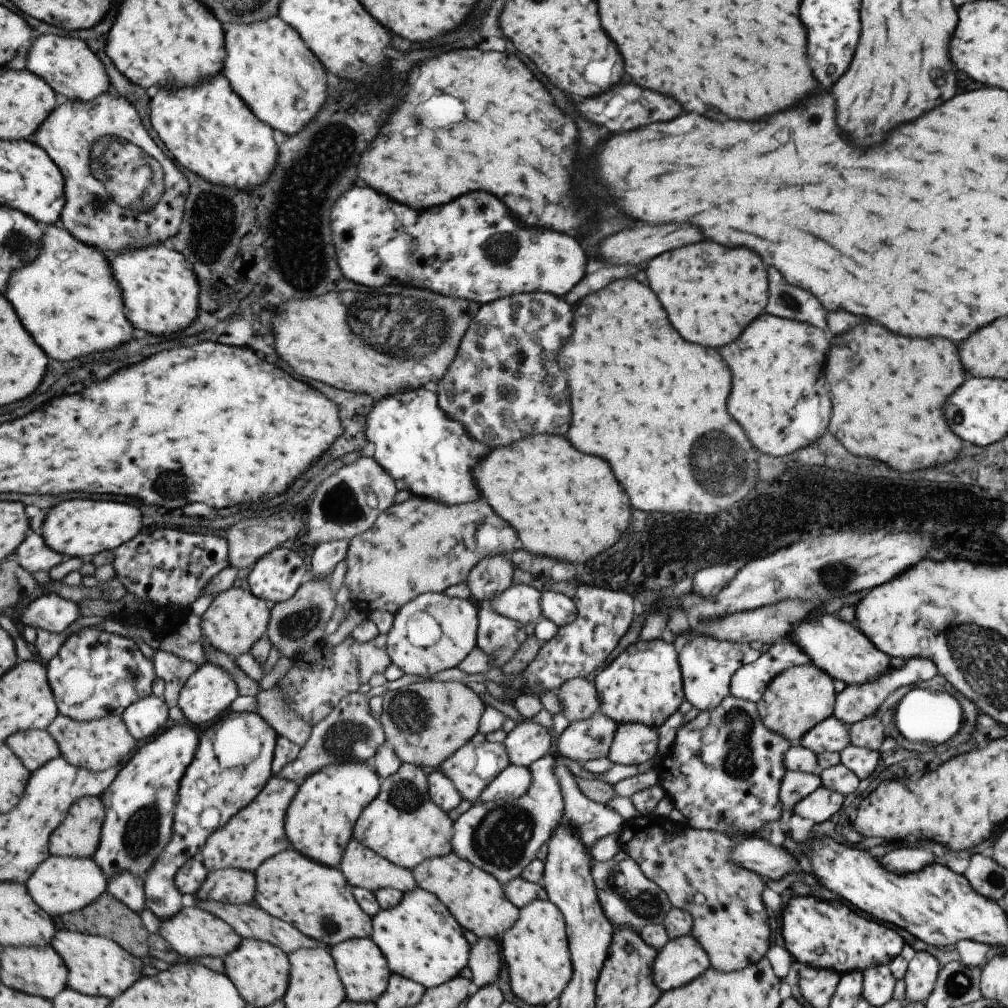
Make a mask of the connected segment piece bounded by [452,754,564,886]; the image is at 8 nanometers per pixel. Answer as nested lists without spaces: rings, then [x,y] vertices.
[[[545,754],[528,770],[531,787],[517,799],[485,803],[481,800],[455,821],[454,852],[478,868],[492,873],[502,886],[523,875],[524,869],[536,859],[539,848],[549,842],[563,817],[563,796],[553,776],[555,758]]]

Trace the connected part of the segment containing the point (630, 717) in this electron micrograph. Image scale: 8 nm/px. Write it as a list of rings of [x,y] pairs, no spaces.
[[[664,637],[636,641],[621,652],[592,681],[599,699],[599,712],[617,725],[640,723],[657,729],[684,701],[677,649]]]

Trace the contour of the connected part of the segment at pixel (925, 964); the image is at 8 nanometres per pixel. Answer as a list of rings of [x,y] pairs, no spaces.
[[[915,951],[902,978],[905,984],[905,1001],[923,1003],[933,990],[939,969],[933,956],[925,951]]]

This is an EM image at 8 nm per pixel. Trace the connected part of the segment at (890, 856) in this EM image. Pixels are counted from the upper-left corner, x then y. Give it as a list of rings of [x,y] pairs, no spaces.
[[[899,848],[899,850],[891,850],[891,852],[883,854],[881,858],[877,858],[877,862],[887,872],[905,874],[905,872],[917,872],[917,870],[921,870],[923,866],[931,864],[933,858],[923,848]]]

